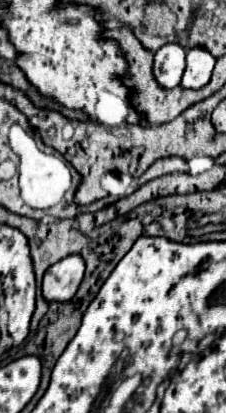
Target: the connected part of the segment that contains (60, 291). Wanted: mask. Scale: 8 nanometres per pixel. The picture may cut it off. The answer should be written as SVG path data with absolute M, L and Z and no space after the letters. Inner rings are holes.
M67 255L45 271L43 297L47 301L71 301L81 279L85 263L81 255Z

